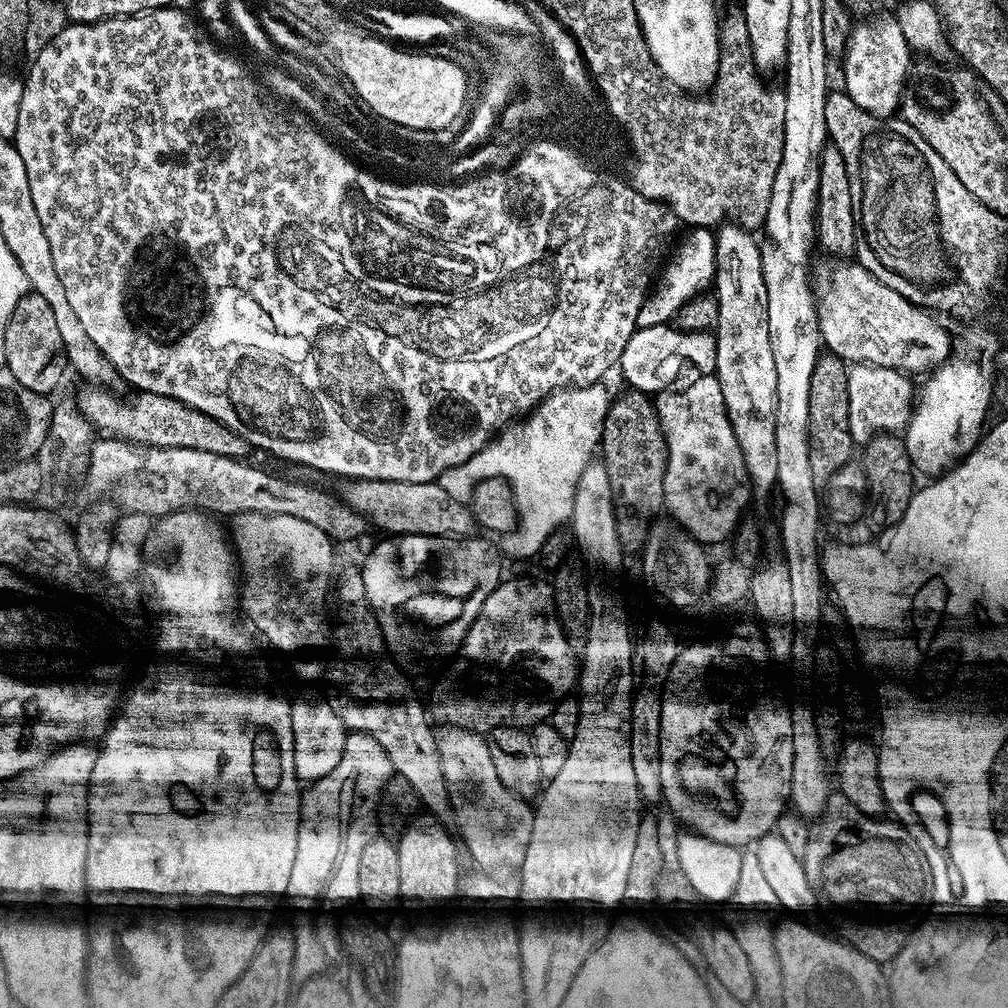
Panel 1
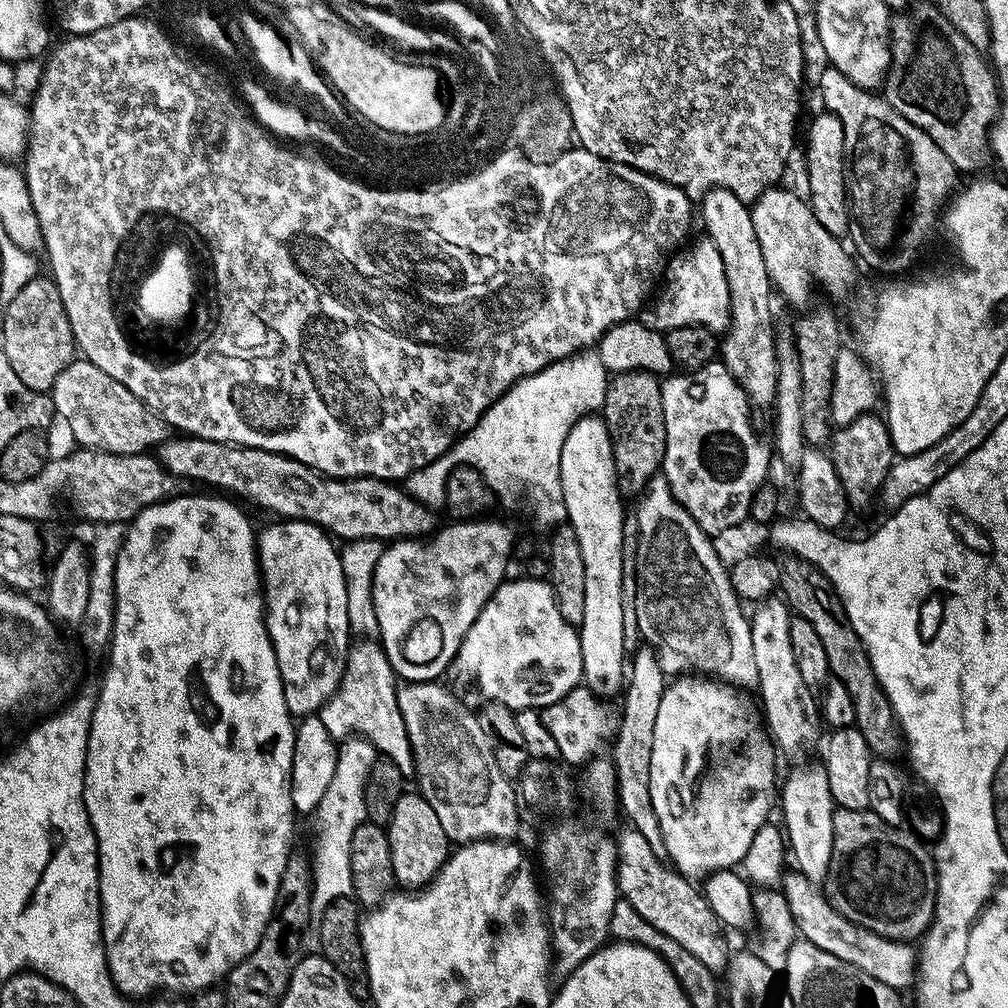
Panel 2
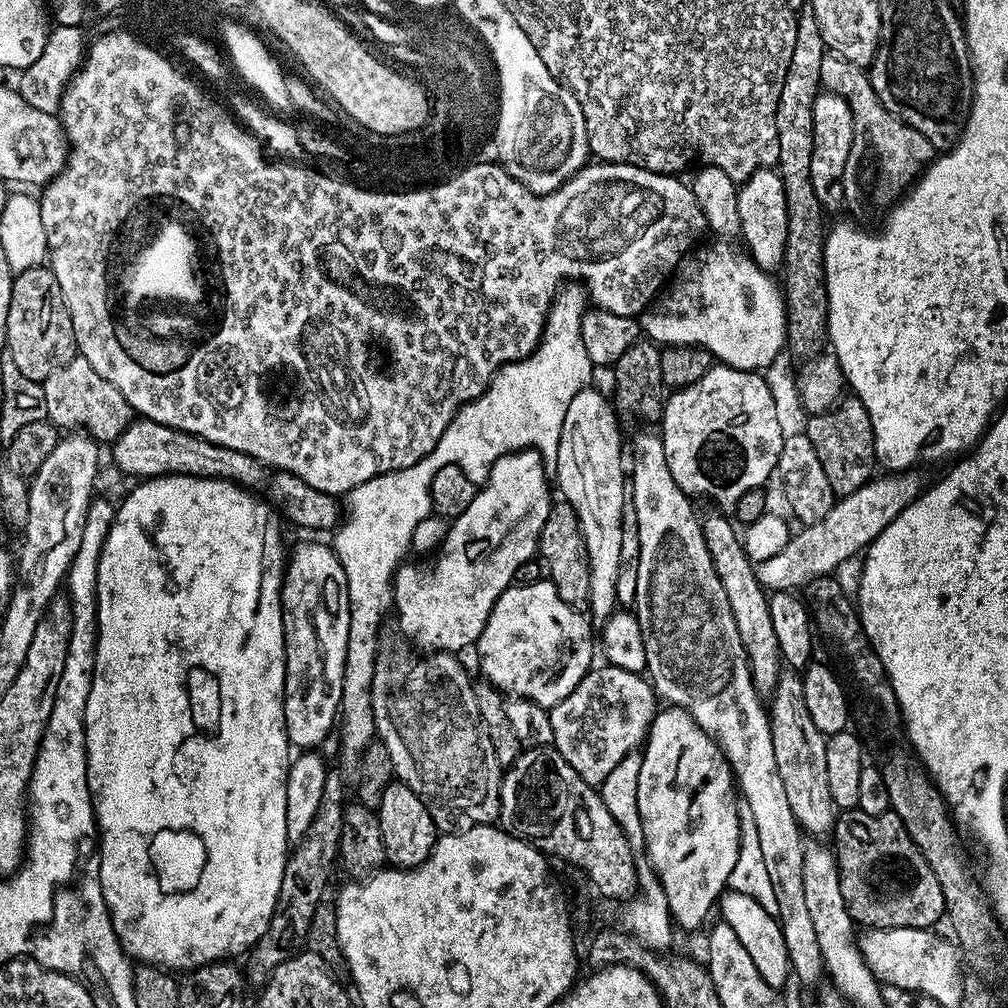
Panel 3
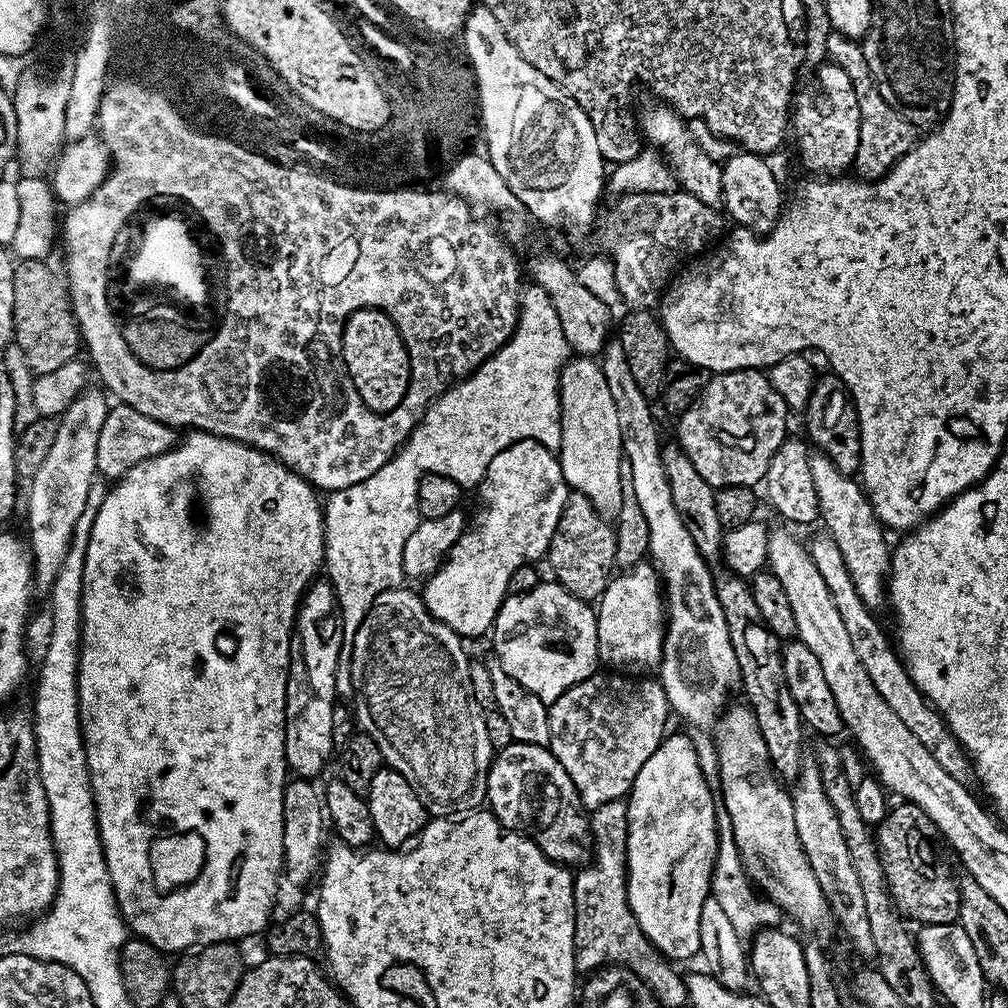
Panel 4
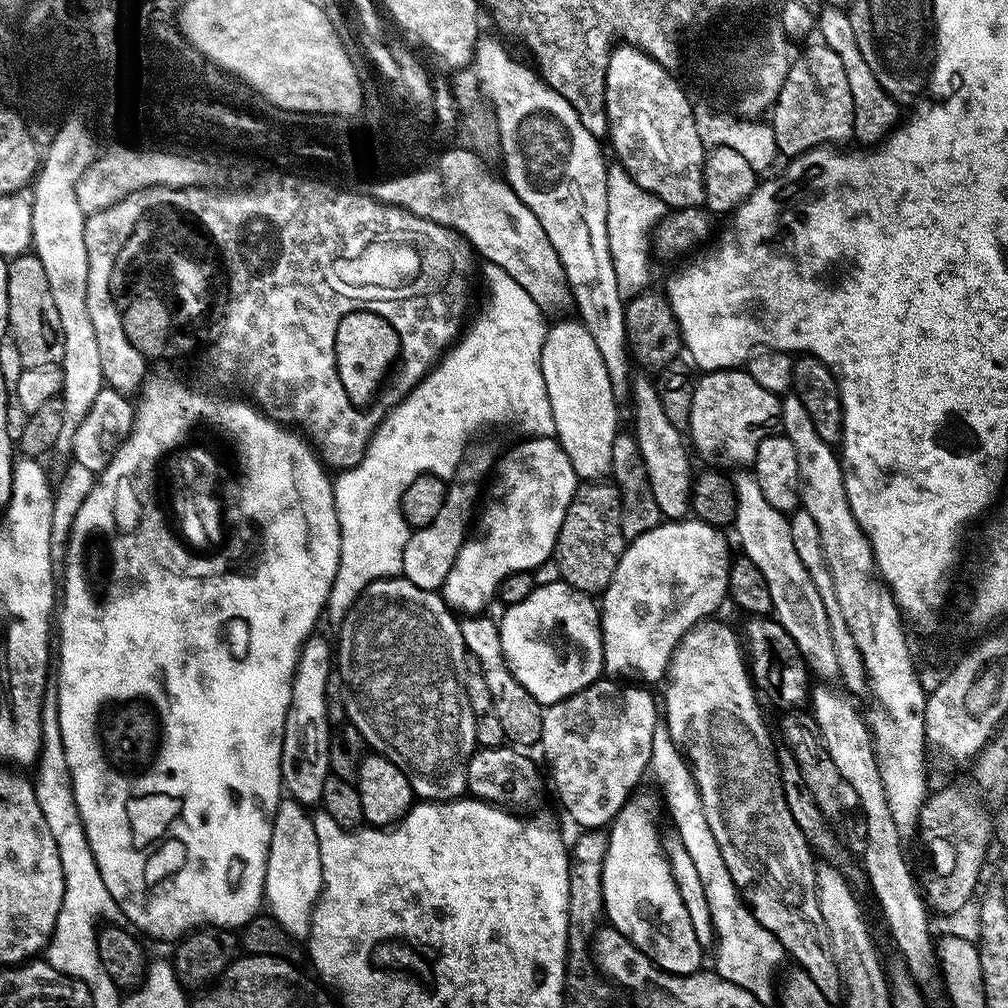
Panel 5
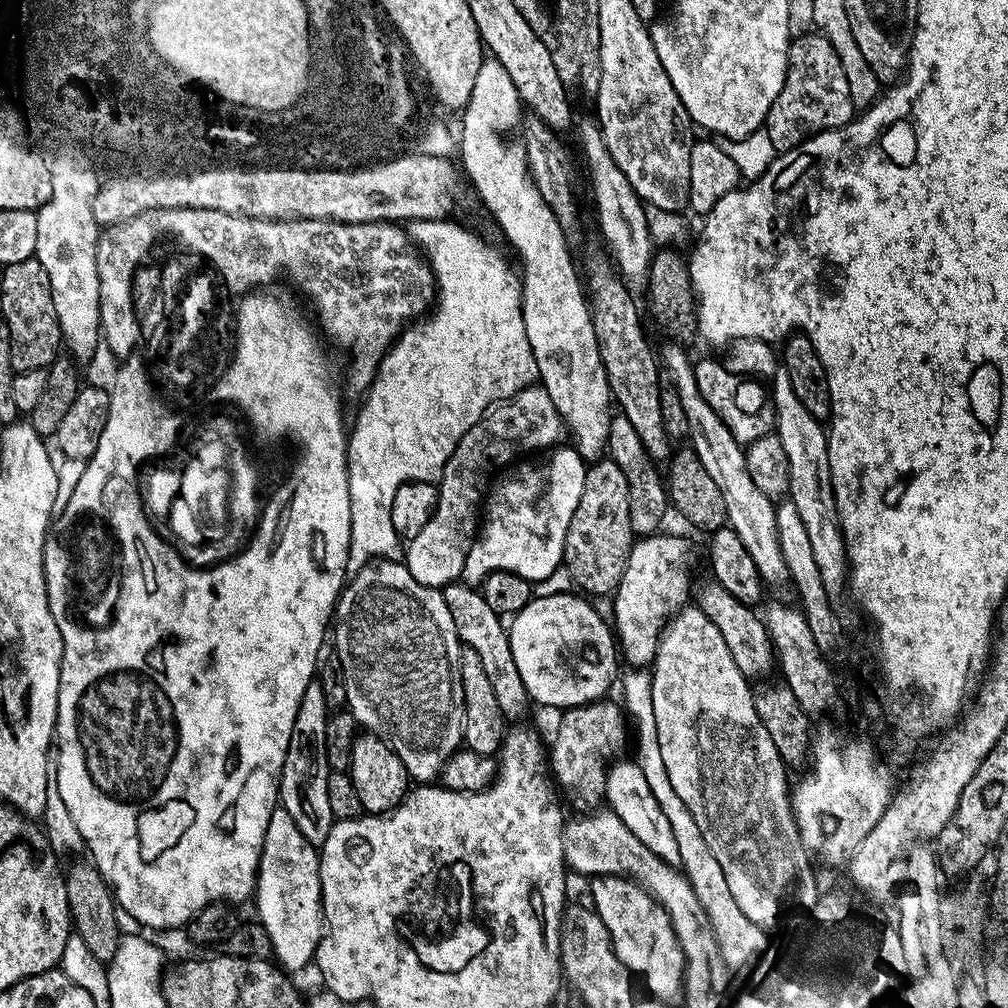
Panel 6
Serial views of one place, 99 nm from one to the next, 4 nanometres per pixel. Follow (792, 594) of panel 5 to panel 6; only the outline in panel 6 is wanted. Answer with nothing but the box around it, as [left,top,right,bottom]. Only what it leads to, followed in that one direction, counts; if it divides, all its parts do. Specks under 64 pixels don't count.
[662,342,789,585]

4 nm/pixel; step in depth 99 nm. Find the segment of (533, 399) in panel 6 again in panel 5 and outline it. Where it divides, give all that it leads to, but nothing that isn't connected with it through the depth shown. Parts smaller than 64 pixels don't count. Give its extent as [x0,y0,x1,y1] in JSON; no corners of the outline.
[402,443,498,592]

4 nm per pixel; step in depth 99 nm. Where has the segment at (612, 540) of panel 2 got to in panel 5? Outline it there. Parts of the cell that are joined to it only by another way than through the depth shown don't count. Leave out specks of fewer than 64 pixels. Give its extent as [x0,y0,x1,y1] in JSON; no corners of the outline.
[542,319,618,482]

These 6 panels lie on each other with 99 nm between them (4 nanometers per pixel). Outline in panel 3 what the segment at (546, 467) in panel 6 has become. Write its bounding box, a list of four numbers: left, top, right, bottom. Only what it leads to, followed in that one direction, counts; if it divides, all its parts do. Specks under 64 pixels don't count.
[392,450,554,654]

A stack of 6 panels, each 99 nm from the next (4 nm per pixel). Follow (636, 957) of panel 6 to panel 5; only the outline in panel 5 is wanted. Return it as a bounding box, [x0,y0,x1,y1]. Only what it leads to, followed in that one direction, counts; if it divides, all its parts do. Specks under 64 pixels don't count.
[601,798,702,975]

